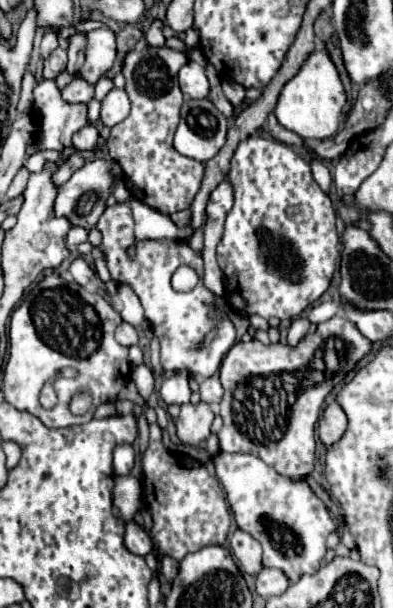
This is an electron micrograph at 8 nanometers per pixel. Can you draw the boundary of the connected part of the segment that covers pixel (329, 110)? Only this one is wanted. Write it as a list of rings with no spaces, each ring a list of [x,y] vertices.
[[[319,47],[305,59],[297,75],[289,83],[285,83],[275,107],[275,117],[279,125],[283,125],[285,129],[301,137],[325,139],[337,133],[341,109],[345,103],[347,103],[347,97],[345,97],[343,83],[339,79],[339,71],[333,65],[331,57],[327,55],[327,47]]]

